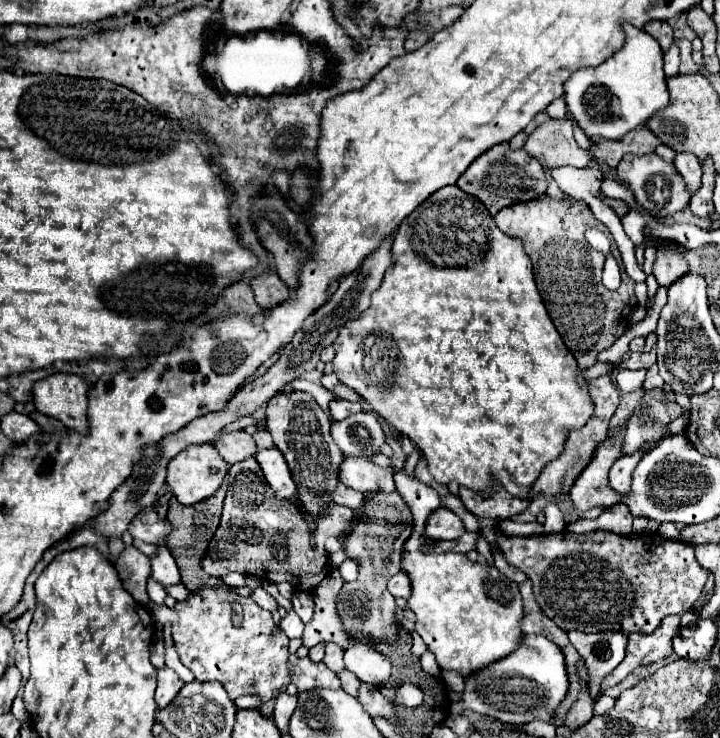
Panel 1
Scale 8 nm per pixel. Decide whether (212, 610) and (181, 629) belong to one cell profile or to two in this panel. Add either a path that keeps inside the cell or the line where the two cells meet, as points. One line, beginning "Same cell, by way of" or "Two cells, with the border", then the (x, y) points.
Same cell, by way of (207, 619)

